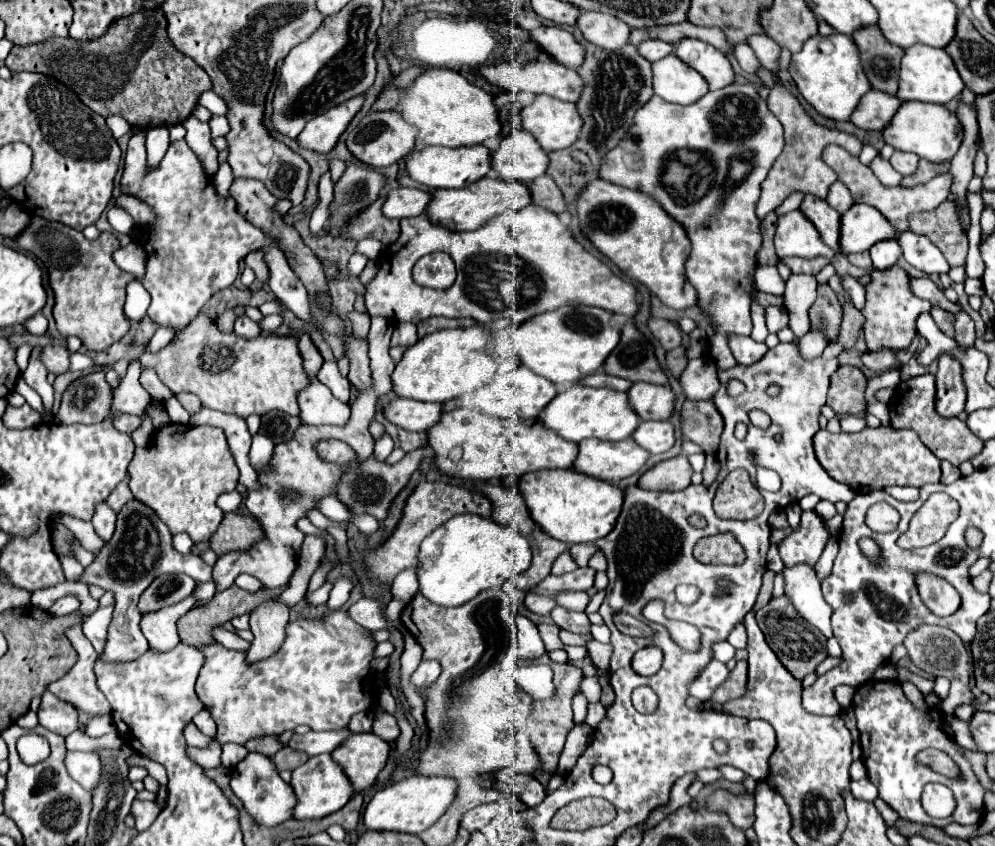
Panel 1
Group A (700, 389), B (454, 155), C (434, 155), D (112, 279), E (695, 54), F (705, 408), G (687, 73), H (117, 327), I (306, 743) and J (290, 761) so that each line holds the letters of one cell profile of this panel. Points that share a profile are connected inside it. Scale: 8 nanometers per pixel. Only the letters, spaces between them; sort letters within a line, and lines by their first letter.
A
B C
D H
E
F
G
I
J

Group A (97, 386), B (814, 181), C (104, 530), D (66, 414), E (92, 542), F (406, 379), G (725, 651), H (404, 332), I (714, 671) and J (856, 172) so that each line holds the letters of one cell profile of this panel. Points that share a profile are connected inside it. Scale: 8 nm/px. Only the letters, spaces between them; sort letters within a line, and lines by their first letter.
A D
B
C
E
F
G
H
I
J

